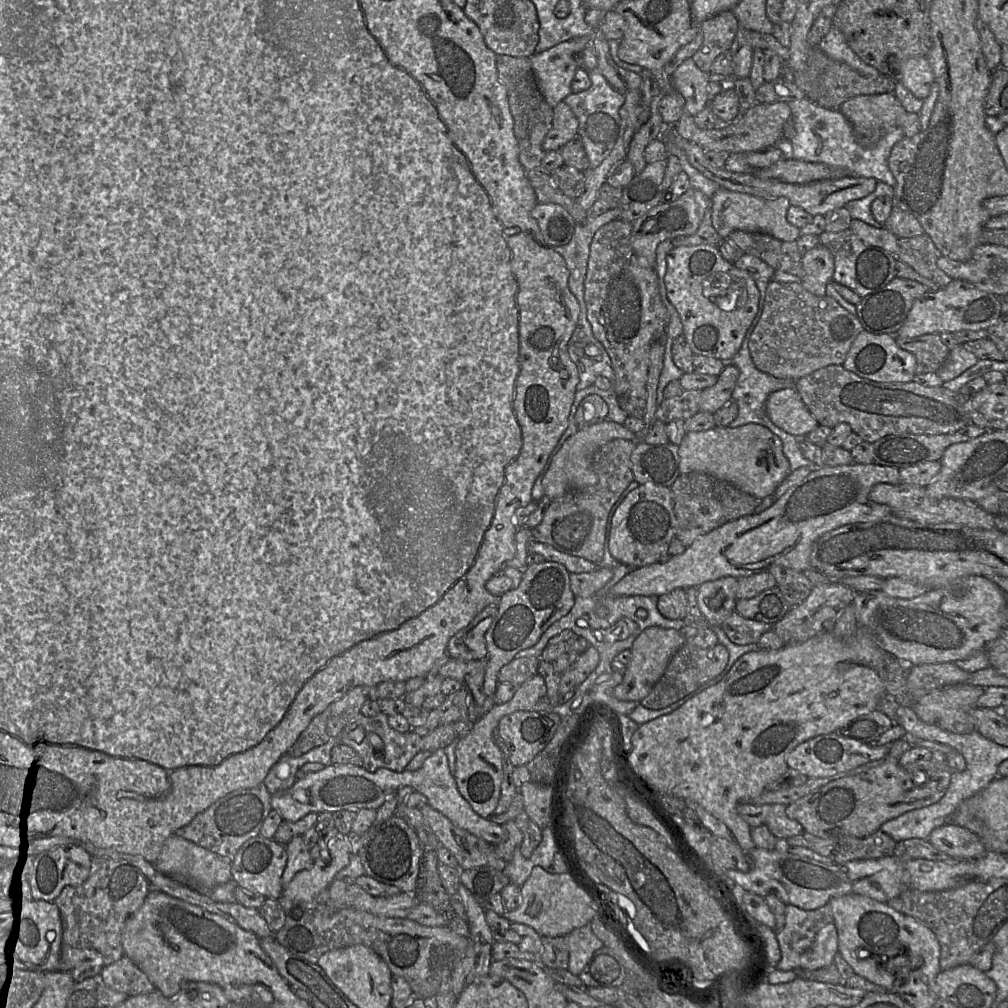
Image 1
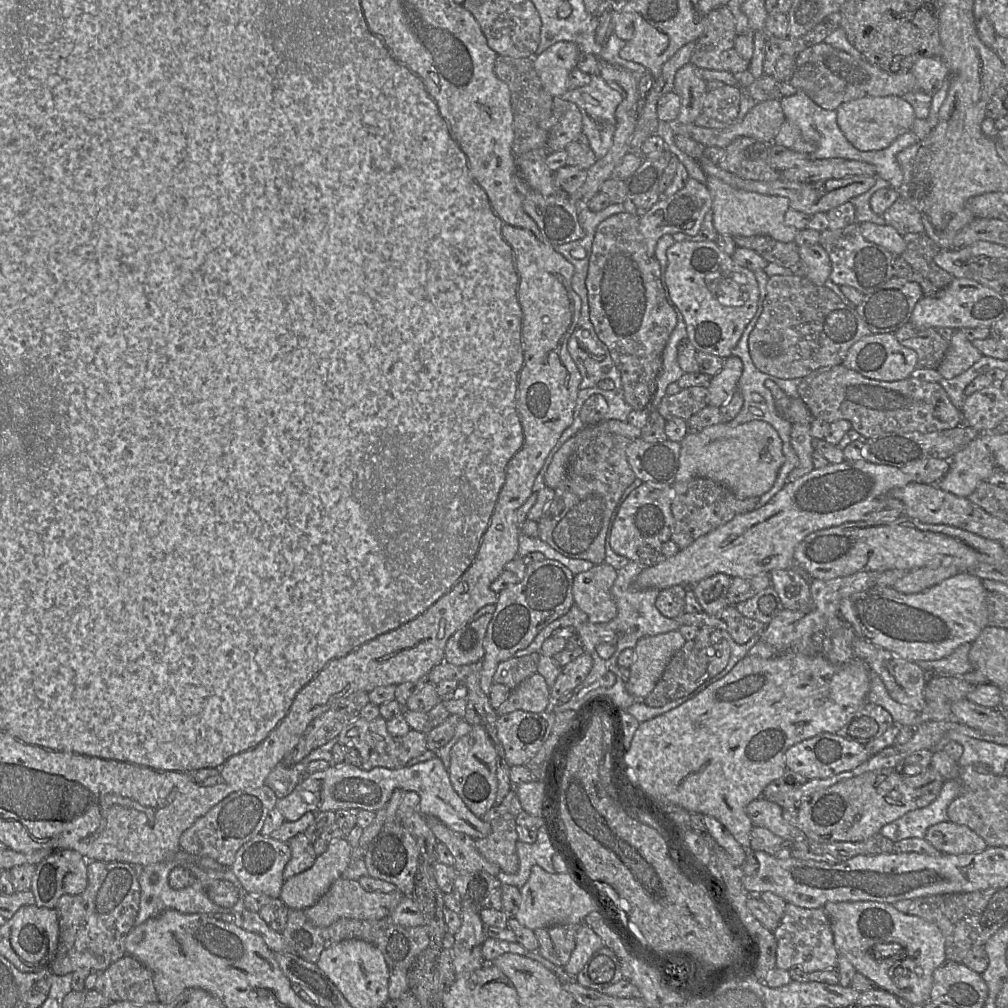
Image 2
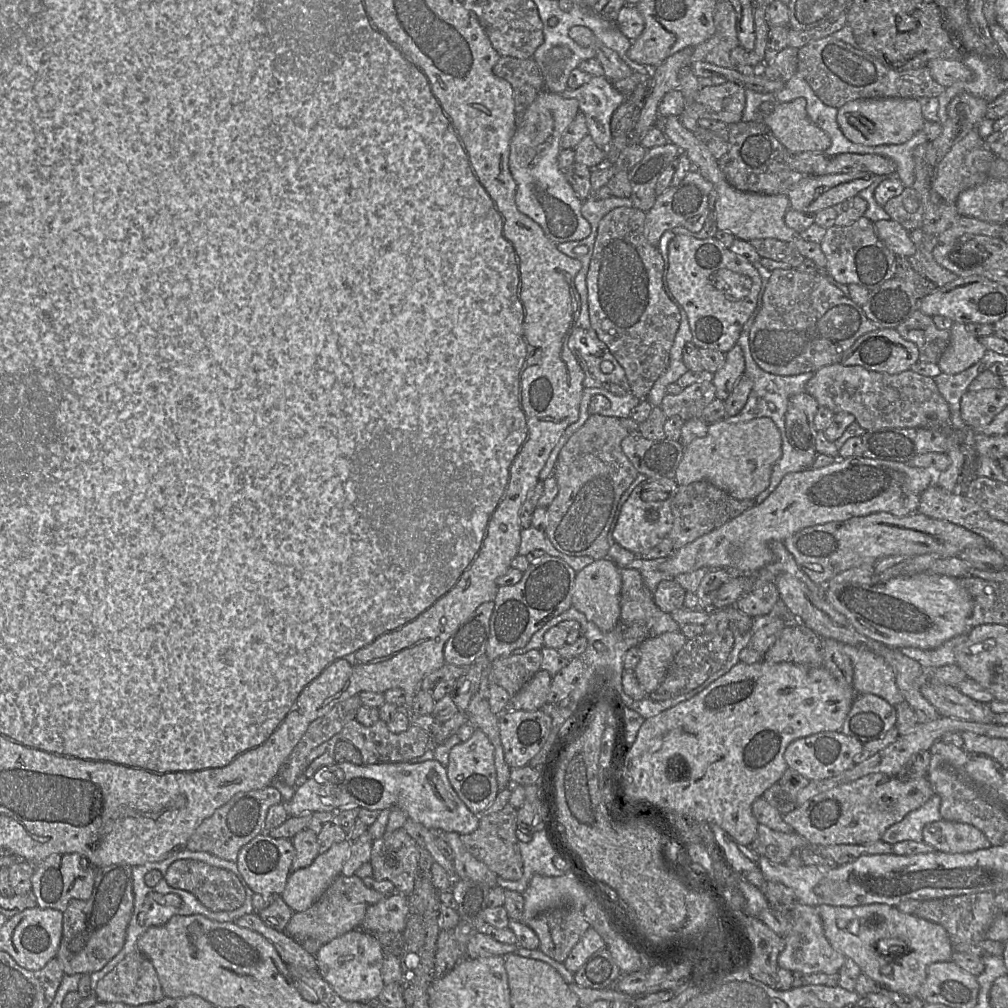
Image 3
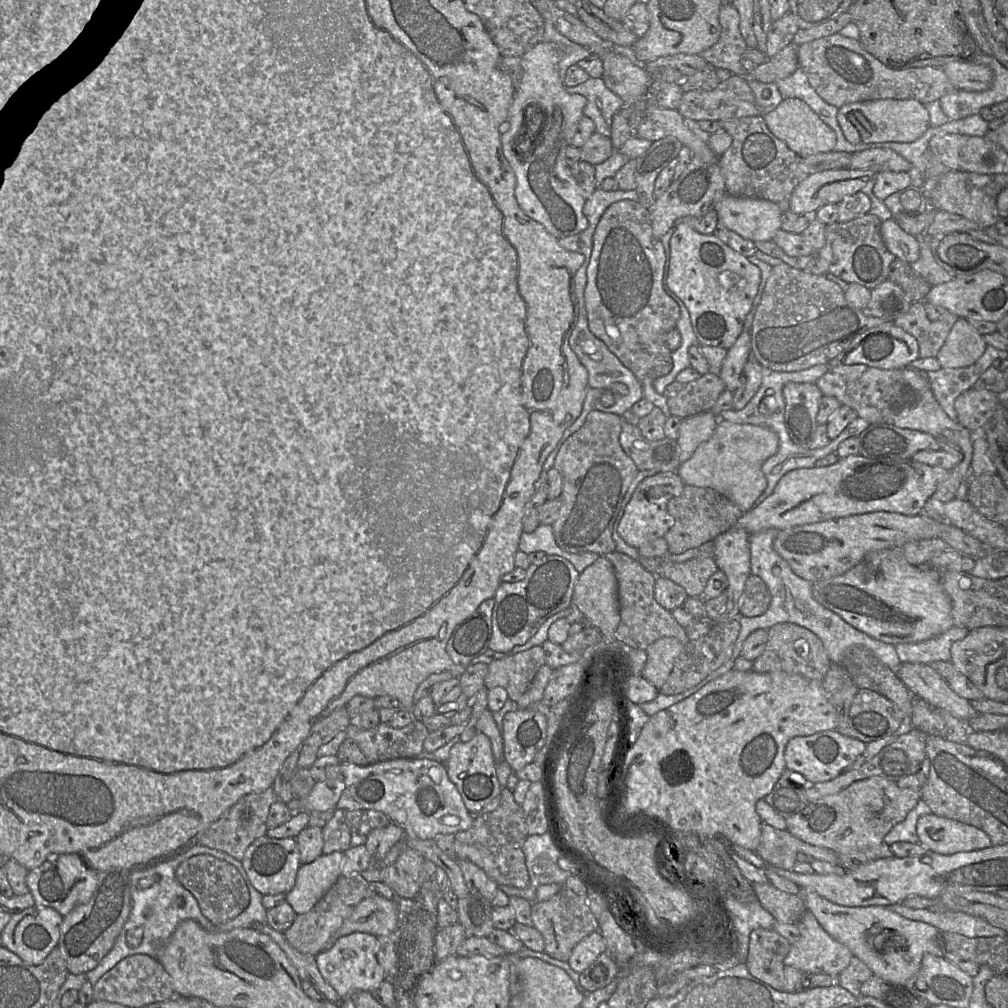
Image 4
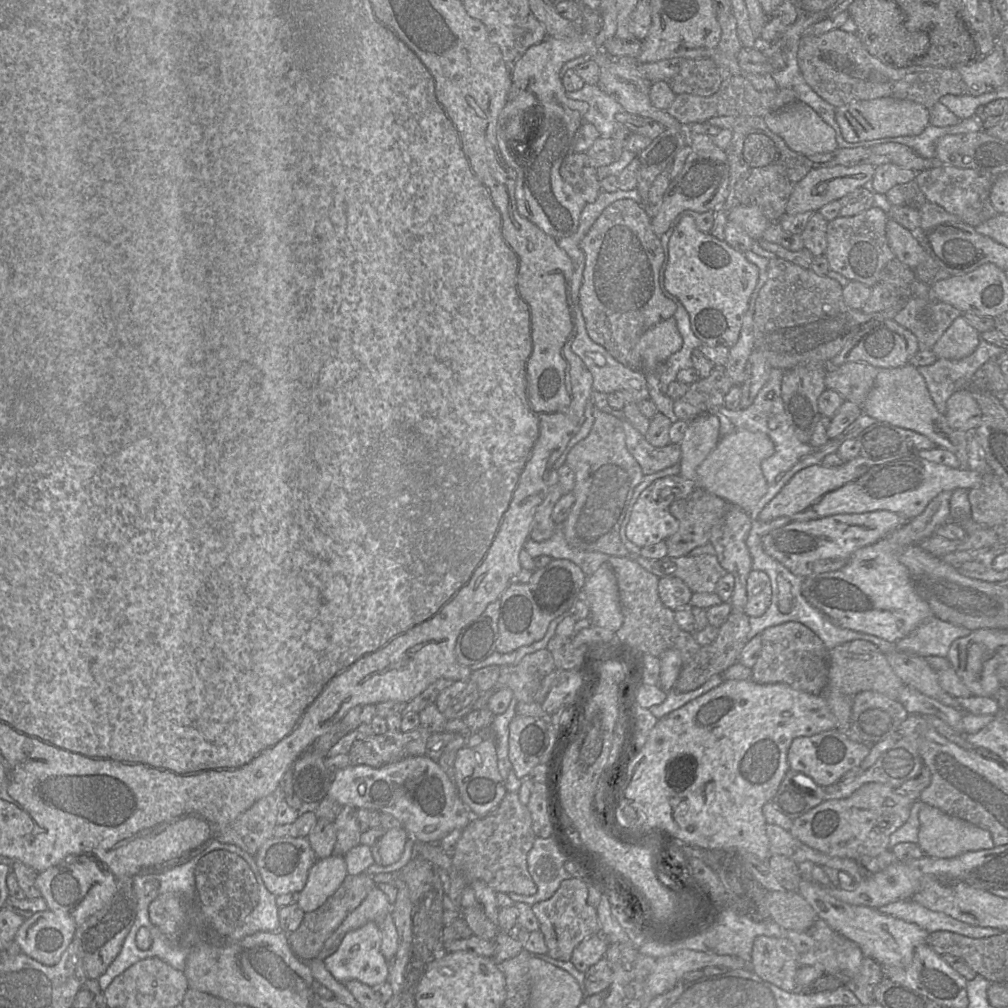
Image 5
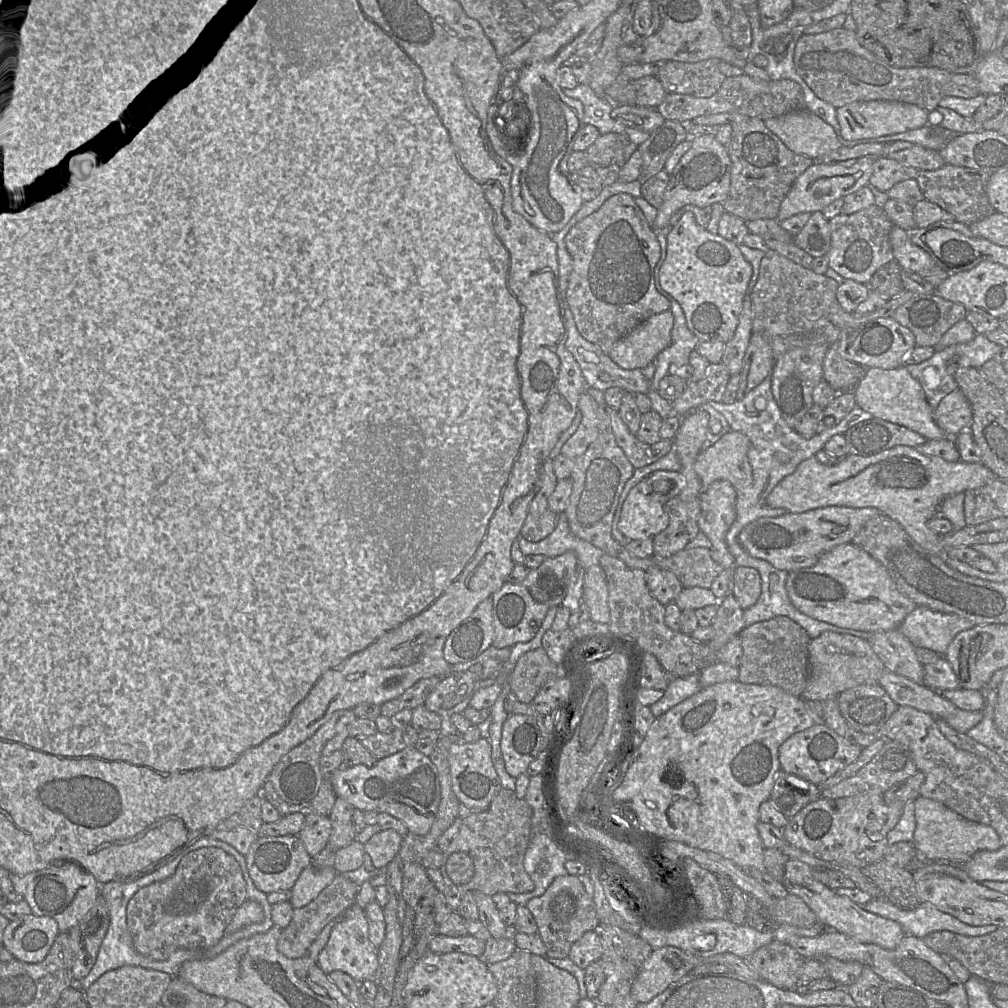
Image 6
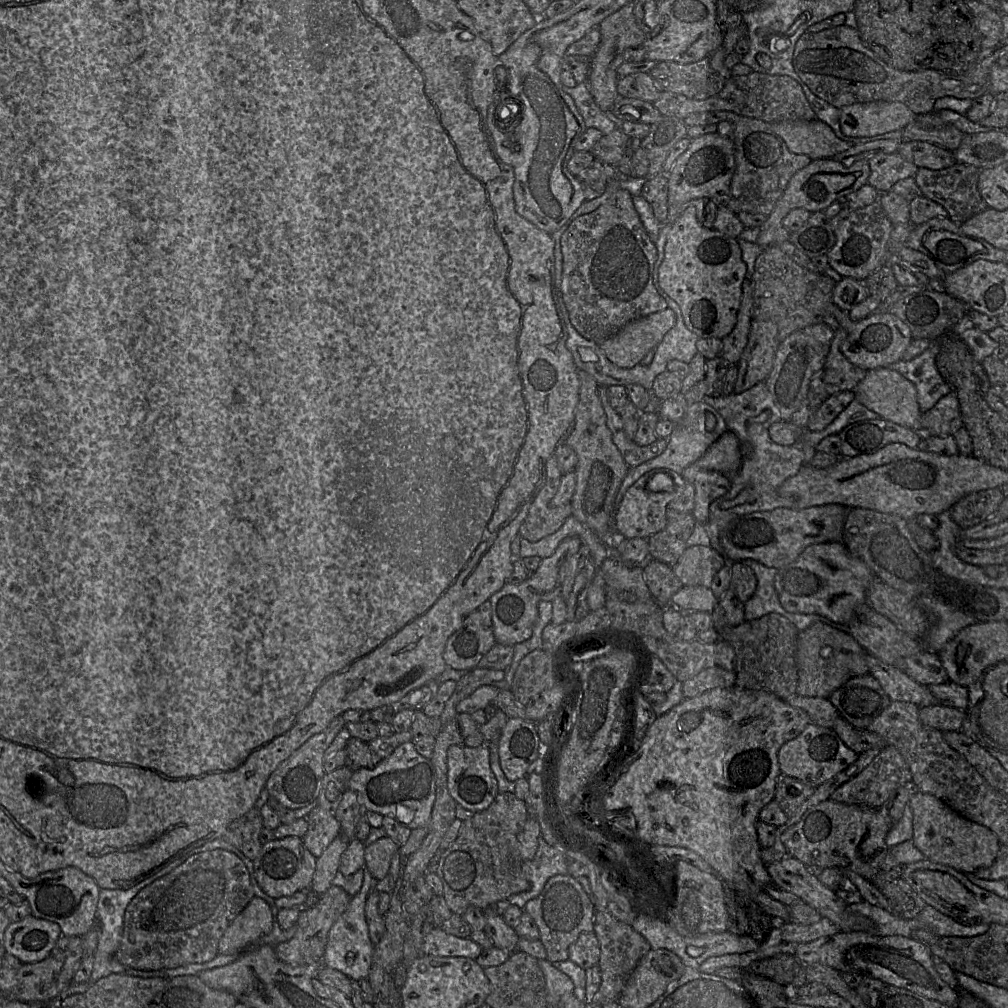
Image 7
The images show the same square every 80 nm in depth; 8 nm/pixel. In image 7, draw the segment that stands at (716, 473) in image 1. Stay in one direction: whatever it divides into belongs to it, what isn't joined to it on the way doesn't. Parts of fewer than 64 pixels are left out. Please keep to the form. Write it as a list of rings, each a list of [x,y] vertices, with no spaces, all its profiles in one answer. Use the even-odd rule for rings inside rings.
[[[727,430],[695,461],[695,464],[701,469],[717,471],[731,478],[742,464],[739,438]]]

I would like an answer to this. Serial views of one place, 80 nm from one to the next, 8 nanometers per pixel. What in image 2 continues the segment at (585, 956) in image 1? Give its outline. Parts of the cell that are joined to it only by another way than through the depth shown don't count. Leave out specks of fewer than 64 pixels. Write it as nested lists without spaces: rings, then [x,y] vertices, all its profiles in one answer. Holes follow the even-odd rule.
[[[584,922],[576,934],[576,945],[568,963],[563,967],[569,975],[576,976],[597,950],[605,947],[602,939]]]

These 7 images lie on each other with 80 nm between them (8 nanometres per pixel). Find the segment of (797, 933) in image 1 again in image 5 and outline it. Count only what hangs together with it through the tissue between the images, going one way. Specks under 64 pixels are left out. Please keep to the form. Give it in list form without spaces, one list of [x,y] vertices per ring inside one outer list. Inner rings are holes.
[[[816,919],[806,933],[813,938],[815,946],[810,951],[798,955],[800,965],[814,966],[821,970],[822,973],[838,978],[841,981],[841,985],[859,972],[864,958],[860,949],[834,932],[824,921]]]

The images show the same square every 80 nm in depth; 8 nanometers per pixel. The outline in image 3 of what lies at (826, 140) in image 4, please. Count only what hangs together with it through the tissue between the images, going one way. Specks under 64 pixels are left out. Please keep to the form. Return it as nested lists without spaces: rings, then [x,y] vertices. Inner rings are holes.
[[[804,98],[776,104],[762,121],[789,152],[824,152],[831,144],[828,134],[808,117]]]

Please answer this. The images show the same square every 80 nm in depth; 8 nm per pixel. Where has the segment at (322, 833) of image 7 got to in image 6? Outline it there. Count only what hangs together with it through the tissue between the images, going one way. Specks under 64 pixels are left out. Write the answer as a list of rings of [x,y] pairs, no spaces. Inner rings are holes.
[[[306,812],[306,823],[300,833],[309,855],[314,858],[325,848],[329,848],[332,825],[329,817]]]

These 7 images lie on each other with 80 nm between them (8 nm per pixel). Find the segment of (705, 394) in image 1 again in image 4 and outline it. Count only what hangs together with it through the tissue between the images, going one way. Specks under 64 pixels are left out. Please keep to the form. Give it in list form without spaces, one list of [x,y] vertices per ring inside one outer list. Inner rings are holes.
[[[742,330],[734,345],[728,349],[726,358],[718,370],[726,390],[734,392],[740,385],[744,365],[751,355],[751,332]]]

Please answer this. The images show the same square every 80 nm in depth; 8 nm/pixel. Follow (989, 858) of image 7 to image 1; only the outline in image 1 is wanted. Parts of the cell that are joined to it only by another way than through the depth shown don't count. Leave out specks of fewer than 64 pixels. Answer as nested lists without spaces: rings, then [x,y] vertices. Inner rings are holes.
[[[954,823],[935,828],[928,840],[936,849],[956,859],[975,859],[987,851],[977,834]]]

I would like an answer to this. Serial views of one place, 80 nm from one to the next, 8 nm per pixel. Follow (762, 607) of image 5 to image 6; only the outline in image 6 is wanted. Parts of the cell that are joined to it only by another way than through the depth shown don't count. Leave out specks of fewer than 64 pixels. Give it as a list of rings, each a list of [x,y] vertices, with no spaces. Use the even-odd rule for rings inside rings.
[[[737,566],[733,571],[731,593],[743,610],[753,606],[761,595],[762,582],[755,568]]]

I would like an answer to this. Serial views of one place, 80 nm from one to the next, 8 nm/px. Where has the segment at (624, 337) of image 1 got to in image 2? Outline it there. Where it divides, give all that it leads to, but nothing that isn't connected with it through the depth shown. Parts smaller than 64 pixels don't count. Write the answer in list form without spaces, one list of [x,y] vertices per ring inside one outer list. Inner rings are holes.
[[[621,212],[606,218],[598,225],[586,278],[590,321],[620,371],[624,399],[633,410],[650,407],[652,393],[654,389],[656,390],[656,379],[662,365],[663,351],[677,325],[677,315],[665,297],[660,264],[655,256],[647,254],[644,239],[639,232],[639,220],[639,216]]]

